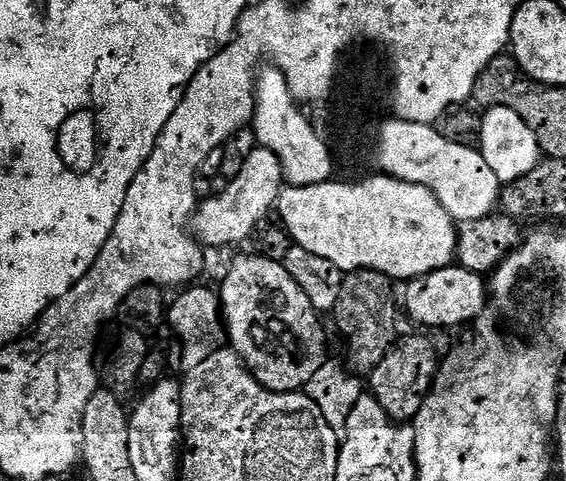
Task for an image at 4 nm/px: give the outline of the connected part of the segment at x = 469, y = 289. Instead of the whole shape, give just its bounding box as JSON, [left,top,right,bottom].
[404,265,489,327]

